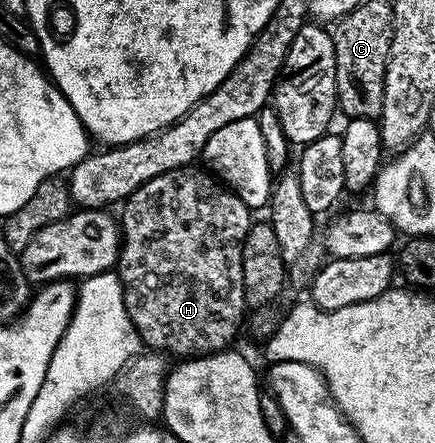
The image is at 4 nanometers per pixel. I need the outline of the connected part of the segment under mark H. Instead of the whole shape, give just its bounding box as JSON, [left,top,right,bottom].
[117,167,253,359]

